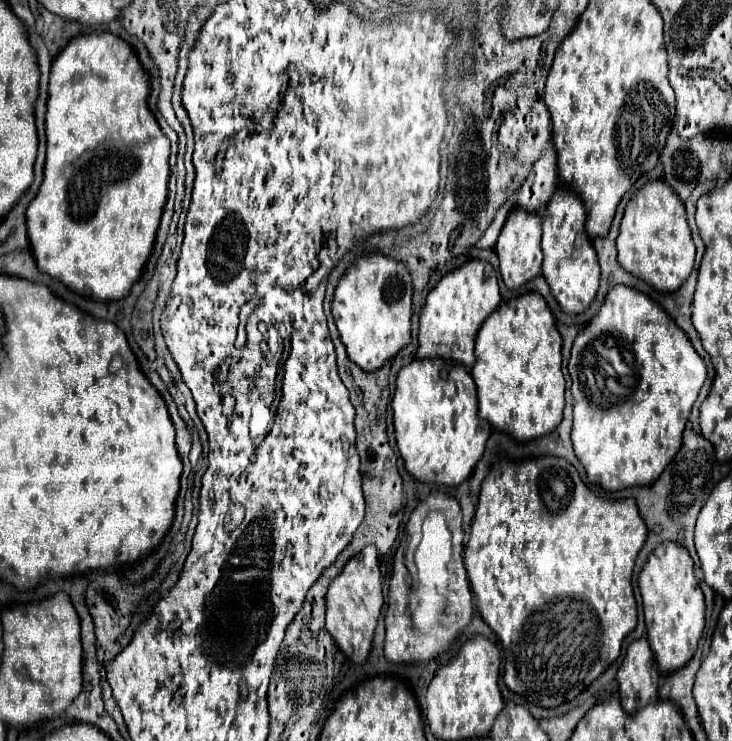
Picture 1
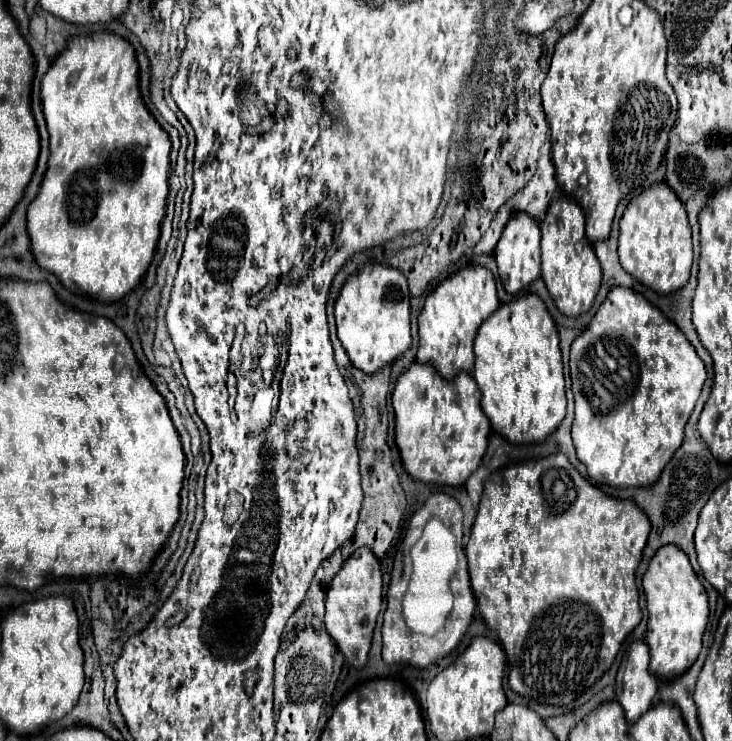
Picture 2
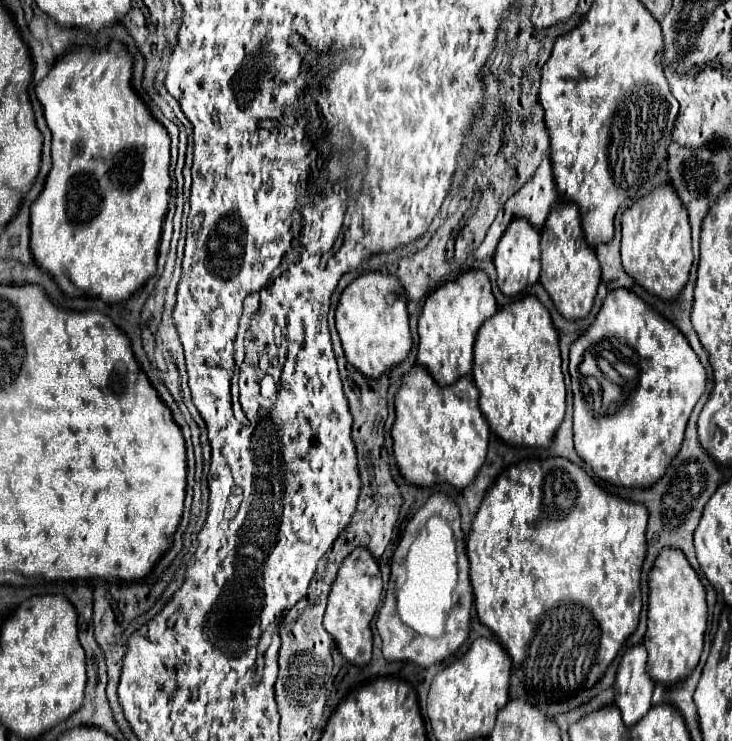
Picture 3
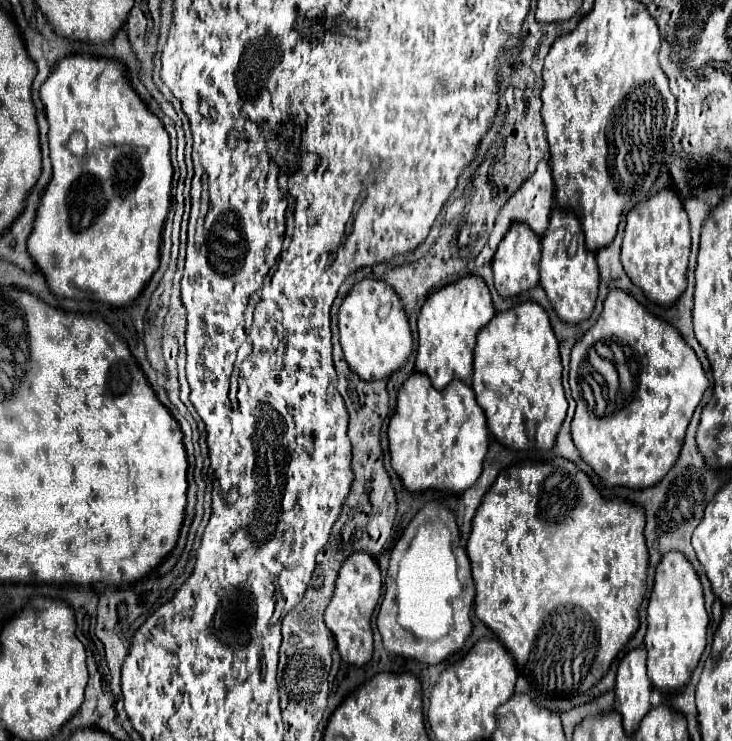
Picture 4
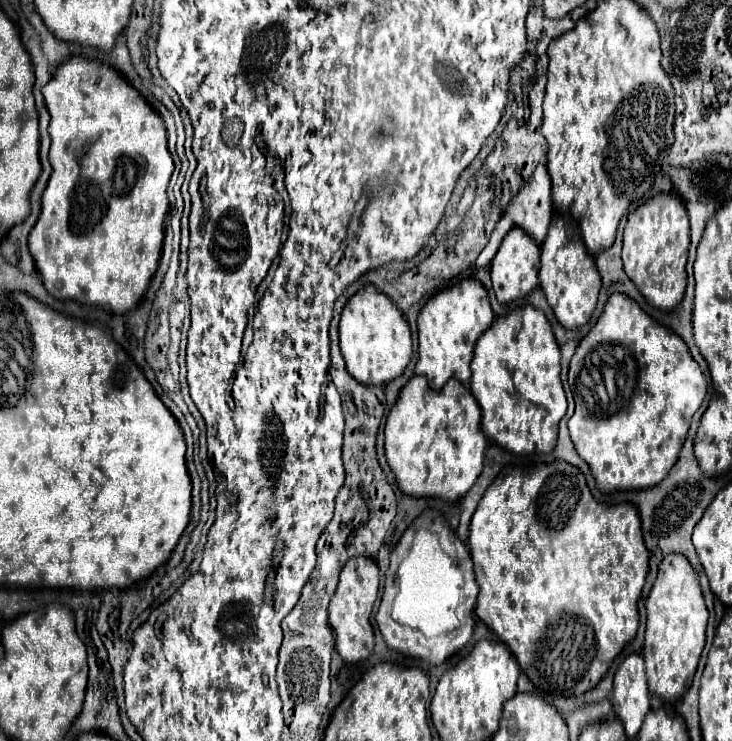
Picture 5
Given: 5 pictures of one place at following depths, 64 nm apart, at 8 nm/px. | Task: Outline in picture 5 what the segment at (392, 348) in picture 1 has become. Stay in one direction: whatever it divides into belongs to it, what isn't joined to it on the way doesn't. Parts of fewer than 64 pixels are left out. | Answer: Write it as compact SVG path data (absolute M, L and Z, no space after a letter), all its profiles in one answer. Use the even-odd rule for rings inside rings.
M366 286L352 296L340 316L340 350L346 360L348 374L360 384L386 386L402 376L412 358L412 338L408 322L394 302L376 286Z

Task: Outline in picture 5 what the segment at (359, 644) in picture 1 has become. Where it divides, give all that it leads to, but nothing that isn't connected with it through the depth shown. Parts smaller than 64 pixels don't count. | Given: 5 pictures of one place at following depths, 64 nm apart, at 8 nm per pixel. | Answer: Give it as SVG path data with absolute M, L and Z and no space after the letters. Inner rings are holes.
M354 556L346 562L346 566L340 572L340 582L328 608L328 622L336 632L336 650L340 658L348 664L368 658L374 648L374 630L370 624L370 612L378 598L378 586L380 586L380 570L372 558Z

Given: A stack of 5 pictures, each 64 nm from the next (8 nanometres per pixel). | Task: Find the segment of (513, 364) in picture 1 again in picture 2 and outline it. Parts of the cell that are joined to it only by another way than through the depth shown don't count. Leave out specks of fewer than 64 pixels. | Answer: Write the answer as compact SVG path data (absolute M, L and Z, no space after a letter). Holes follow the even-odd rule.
M536 294L502 304L480 328L474 340L474 380L482 392L480 406L492 428L514 444L544 442L566 416L564 372L558 330Z

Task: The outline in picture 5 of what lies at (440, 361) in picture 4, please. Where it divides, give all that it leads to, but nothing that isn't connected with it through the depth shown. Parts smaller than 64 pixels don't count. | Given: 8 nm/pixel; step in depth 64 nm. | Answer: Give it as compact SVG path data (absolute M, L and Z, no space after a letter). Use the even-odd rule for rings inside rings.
M470 278L470 280L462 280L462 282L454 284L452 288L446 288L442 292L438 292L432 300L428 300L428 304L422 308L422 312L418 316L418 362L416 362L416 374L426 376L430 388L434 388L434 390L442 390L442 386L450 378L456 378L462 384L470 382L470 360L472 360L476 340L482 336L484 330L490 328L492 322L494 322L494 312L490 308L488 294L486 294L486 288L482 286L482 282Z

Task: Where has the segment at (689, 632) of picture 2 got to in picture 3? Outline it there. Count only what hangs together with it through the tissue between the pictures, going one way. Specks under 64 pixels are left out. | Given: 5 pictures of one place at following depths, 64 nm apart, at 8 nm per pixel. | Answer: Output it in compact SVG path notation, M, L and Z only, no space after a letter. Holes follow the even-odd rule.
M676 548L662 550L650 572L648 630L644 636L644 646L648 650L648 674L654 682L674 686L692 674L704 648L706 624L706 592L698 574Z

